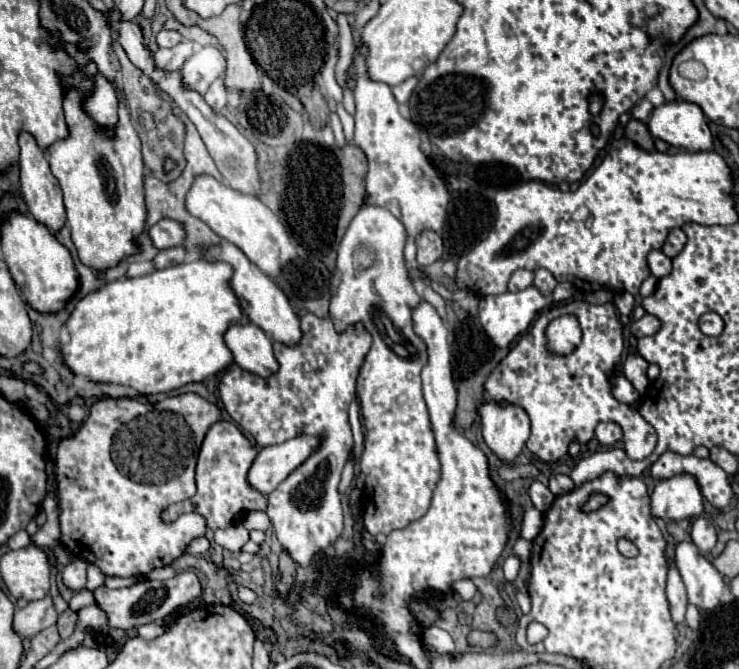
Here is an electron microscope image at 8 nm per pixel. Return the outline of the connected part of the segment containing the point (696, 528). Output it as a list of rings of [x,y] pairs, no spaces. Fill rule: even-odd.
[[[702,516],[694,520],[690,536],[692,536],[692,542],[698,546],[700,552],[708,552],[716,544],[716,528],[710,520],[704,520]]]

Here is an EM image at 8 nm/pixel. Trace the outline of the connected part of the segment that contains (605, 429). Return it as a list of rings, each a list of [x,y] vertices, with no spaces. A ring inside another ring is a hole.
[[[600,422],[600,424],[596,426],[596,430],[594,430],[594,436],[596,436],[596,440],[598,440],[600,444],[612,446],[612,444],[616,444],[618,440],[622,440],[622,430],[620,430],[620,426],[616,426],[614,422]]]

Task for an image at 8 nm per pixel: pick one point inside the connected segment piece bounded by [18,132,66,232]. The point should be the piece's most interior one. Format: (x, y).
(41, 190)

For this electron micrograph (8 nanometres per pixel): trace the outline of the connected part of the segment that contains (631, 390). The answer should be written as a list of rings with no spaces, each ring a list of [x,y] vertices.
[[[618,366],[618,374],[614,376],[614,390],[612,390],[612,394],[614,394],[614,398],[616,400],[620,400],[622,404],[634,404],[634,402],[638,402],[640,400],[640,394],[638,394],[638,390],[620,374],[620,366]]]

